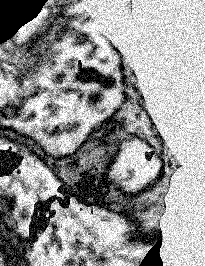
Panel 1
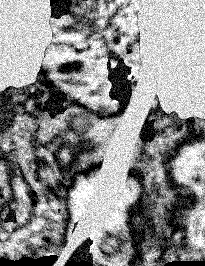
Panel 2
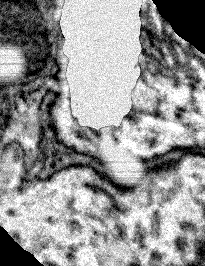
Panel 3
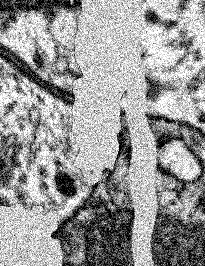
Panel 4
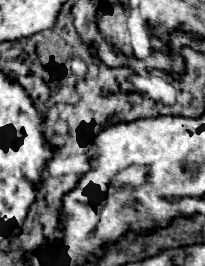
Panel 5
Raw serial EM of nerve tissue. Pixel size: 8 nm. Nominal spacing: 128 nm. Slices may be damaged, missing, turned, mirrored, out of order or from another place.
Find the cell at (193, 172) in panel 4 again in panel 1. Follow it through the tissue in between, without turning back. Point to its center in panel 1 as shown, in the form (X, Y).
(135, 160)

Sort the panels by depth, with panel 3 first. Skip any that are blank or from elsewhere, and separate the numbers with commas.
3, 4, 1, 2, 5

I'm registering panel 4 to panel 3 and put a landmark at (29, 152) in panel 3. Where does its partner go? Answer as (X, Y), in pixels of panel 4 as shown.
(187, 163)

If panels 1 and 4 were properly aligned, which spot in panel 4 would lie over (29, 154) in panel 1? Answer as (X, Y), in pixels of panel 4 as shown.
(54, 82)

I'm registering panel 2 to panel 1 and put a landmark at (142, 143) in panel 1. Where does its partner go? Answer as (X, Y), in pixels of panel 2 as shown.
(44, 155)

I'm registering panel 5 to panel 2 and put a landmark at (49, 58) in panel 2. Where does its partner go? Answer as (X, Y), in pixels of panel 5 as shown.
(30, 90)

